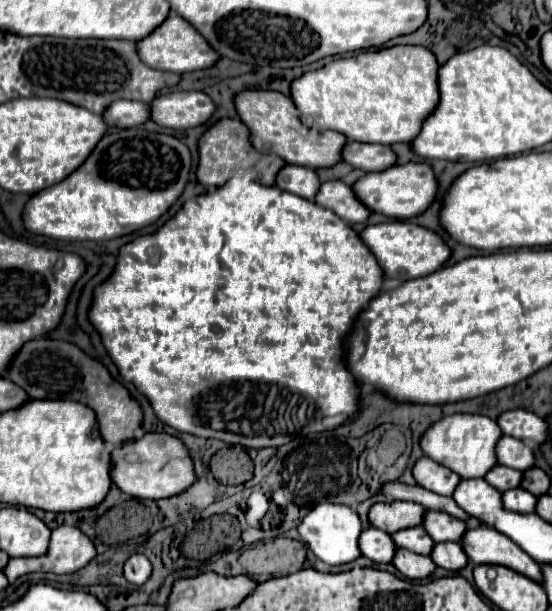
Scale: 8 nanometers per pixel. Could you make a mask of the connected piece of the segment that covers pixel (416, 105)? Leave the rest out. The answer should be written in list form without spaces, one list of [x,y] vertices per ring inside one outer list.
[[[390,46],[374,52],[368,50],[356,56],[338,58],[318,70],[310,70],[294,78],[290,84],[290,98],[304,124],[336,130],[356,142],[408,142],[416,130],[420,130],[420,120],[428,116],[430,108],[436,108],[436,68],[436,58],[432,58],[432,54],[422,46]]]

